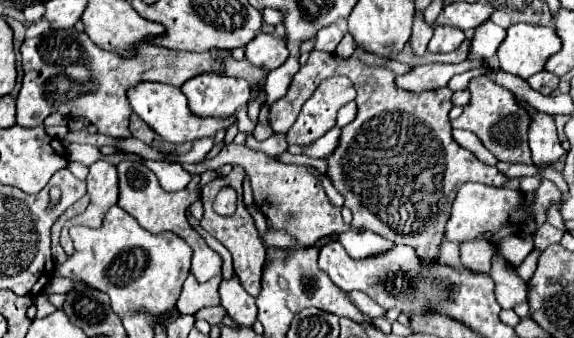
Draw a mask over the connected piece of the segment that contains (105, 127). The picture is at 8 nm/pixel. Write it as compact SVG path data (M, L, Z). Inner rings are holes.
M60 29L50 31L40 37L26 39L20 47L22 53L22 89L16 99L16 123L22 127L36 127L42 125L42 121L50 113L62 113L66 119L84 117L90 123L98 127L100 133L126 139L130 137L128 131L128 119L130 119L130 103L128 103L128 89L142 83L142 81L156 81L156 83L168 83L174 87L182 87L188 79L200 75L200 73L218 73L226 77L240 77L250 83L250 99L248 99L248 117L252 121L258 121L258 113L262 105L266 103L266 75L268 69L254 67L252 63L236 61L232 55L218 57L214 53L176 53L168 51L164 47L148 45L144 49L144 57L136 57L136 61L124 61L122 57L116 57L114 53L108 53L100 49L96 43L90 41L86 33L76 33L74 29ZM76 41L80 47L80 53L86 57L84 63L76 63Z

